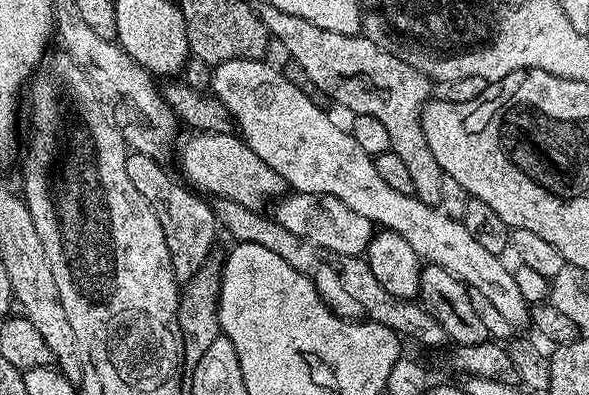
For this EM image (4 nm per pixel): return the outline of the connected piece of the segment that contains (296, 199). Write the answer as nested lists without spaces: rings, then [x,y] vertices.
[[[288,192],[275,206],[274,219],[282,228],[294,232],[294,236],[303,236],[318,248],[326,248],[342,256],[361,257],[367,251],[374,233],[374,224],[370,219],[354,212],[354,208],[346,208],[346,204],[334,196]]]

